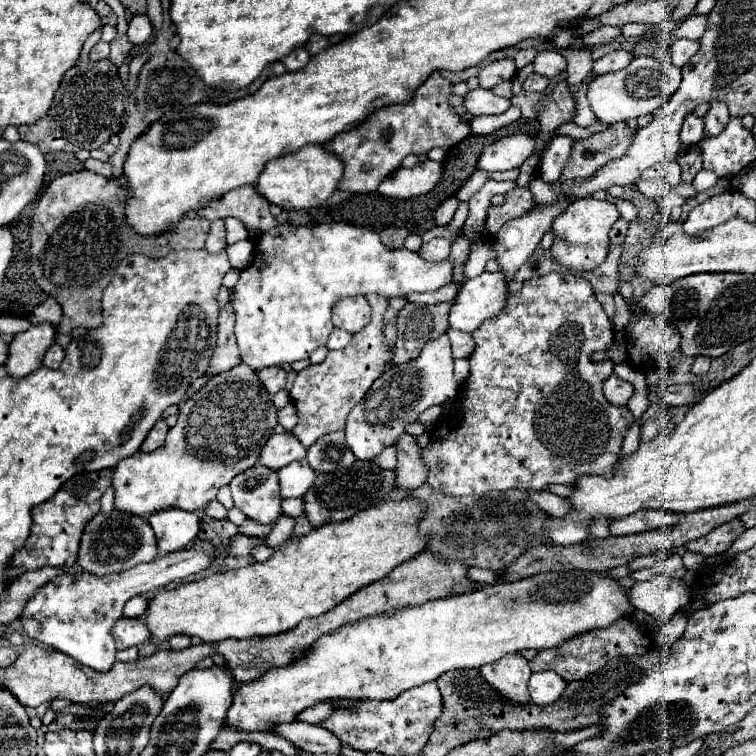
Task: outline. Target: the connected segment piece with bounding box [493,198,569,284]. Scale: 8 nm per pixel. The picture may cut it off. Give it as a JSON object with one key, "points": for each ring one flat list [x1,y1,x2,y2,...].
{"points":[[561,198,555,206,537,208,531,214,525,214,523,218,515,218,515,222,509,222,495,236,493,242,493,248,497,252,495,260,499,262,499,268,507,284,515,280,519,266,523,266,523,262,535,252,543,234,551,228,553,218,559,216,561,210,565,210,565,206,569,204,563,202]]}

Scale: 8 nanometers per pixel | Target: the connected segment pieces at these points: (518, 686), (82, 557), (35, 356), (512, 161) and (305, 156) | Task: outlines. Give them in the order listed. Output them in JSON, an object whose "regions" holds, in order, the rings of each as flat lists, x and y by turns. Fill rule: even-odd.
{"regions":[[[507,654,497,662,479,668,483,678,511,702,529,702,527,682,531,676,529,662,521,654]],[[97,514,83,532,81,548,79,548,79,560,77,566,83,572,93,572,99,576,115,574,131,570,133,566,141,562,151,562,159,554,155,534,145,518,131,518,131,514]],[[37,324,17,334,9,344,9,358,5,370,13,378,25,378,43,362,43,354,55,340,55,326]],[[511,134,489,144,479,156,481,170,511,170,519,168,535,150,535,138,527,134]],[[305,146,299,152,289,154,287,158,267,162,255,188,271,204,277,204,285,210,317,208,337,190,341,176,343,176,343,162,339,156,327,152,323,146]]]}

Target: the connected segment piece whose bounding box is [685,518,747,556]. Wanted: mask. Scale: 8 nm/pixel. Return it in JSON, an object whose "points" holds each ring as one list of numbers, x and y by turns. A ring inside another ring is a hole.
{"points":[[735,518,731,522,725,522,723,526,713,528,707,536,699,538,696,541,689,541,685,544,685,548,693,550,703,556,719,556,723,552,727,552,731,548,731,544,745,532,745,524]]}

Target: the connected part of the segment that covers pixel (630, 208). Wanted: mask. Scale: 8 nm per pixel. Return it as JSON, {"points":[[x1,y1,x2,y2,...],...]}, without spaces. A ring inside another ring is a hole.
{"points":[[619,200,616,207,619,210,620,217,623,218,623,220,626,220,629,224,637,218,637,208,630,202]]}

